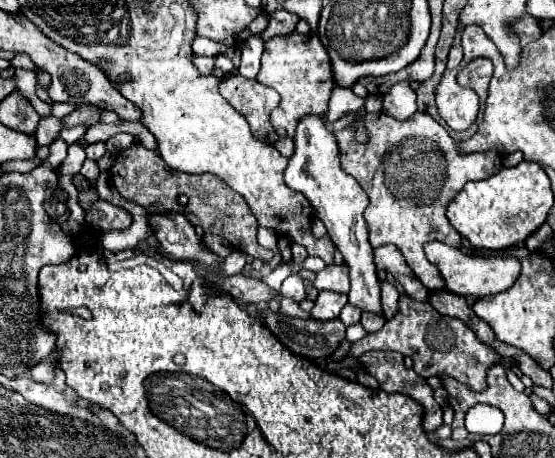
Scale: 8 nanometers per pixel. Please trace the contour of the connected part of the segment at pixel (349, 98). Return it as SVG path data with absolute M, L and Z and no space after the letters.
M334 88L330 96L330 108L326 112L326 122L332 124L346 112L358 112L364 106L364 98L358 98L350 88Z

